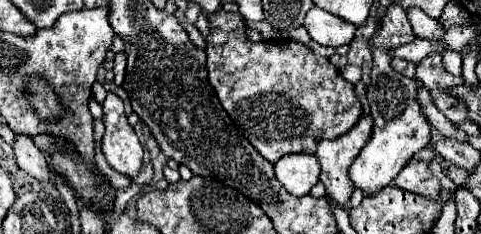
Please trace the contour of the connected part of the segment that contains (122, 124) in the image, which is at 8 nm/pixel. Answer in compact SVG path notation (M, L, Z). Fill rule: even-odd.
M108 93L102 109L102 121L106 127L102 139L102 153L114 171L134 179L142 167L142 145L126 119L124 103L118 95Z

